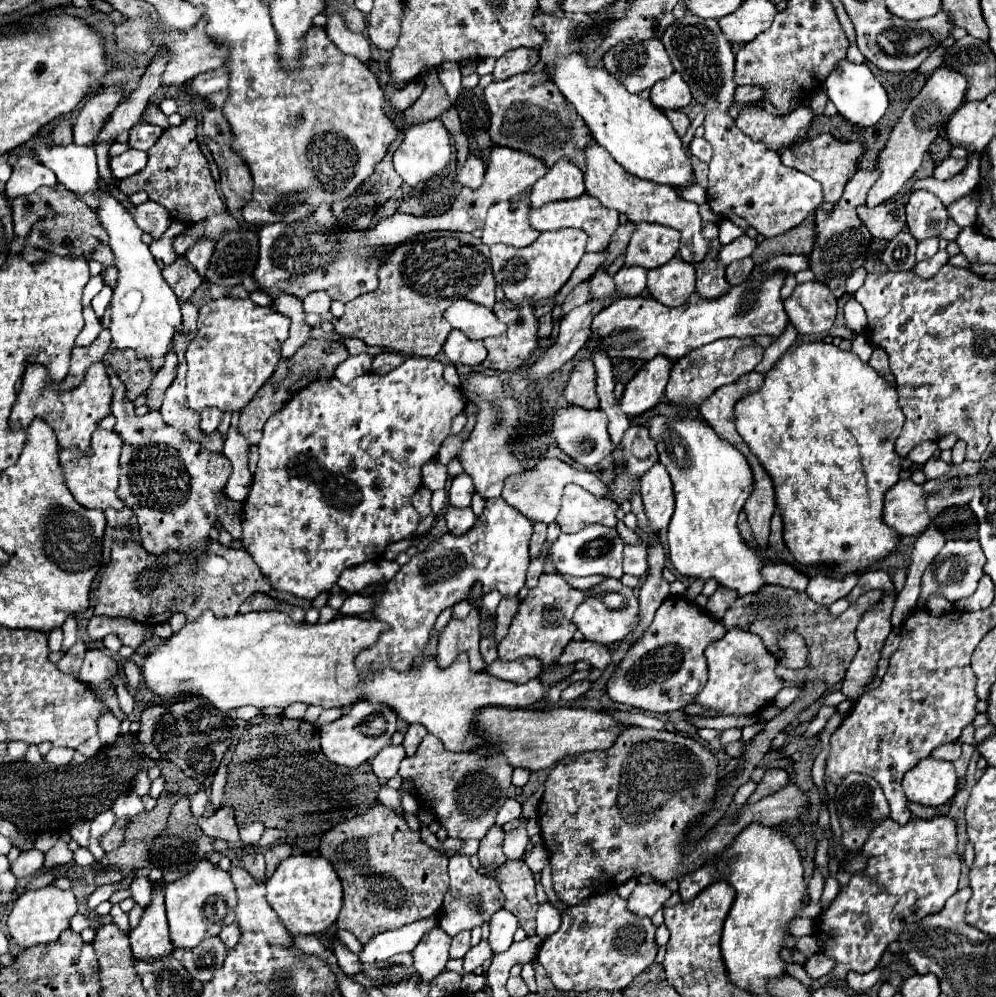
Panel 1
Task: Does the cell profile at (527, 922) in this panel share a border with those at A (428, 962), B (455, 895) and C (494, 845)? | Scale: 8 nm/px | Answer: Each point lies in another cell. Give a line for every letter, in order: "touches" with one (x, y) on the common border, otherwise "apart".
A: apart
B: touches (499, 888)
C: touches (499, 866)

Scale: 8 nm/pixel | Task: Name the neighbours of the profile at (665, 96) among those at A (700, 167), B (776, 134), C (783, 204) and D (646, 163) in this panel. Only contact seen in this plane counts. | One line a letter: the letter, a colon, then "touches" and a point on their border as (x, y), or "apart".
A: apart
B: apart
C: touches (686, 83)
D: touches (655, 104)

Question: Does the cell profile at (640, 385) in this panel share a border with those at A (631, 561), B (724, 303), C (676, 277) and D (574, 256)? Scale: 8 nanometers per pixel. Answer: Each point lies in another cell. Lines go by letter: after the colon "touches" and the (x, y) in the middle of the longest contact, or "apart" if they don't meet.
A: apart
B: touches (659, 355)
C: apart
D: apart

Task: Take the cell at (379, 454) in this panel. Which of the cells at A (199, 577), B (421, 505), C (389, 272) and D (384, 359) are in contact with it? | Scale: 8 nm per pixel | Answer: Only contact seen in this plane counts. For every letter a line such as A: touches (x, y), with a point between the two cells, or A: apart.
A: touches (269, 581)
B: touches (413, 505)
C: touches (420, 356)
D: touches (390, 370)

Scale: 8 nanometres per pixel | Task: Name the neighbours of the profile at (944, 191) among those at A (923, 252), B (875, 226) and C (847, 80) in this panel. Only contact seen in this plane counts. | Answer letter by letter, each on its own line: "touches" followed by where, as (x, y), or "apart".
A: apart
B: apart
C: apart

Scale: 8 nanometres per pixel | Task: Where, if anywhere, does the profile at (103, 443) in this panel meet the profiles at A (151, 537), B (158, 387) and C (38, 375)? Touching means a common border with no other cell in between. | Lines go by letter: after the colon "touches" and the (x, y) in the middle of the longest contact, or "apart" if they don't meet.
A: touches (118, 465)
B: apart
C: touches (79, 447)

